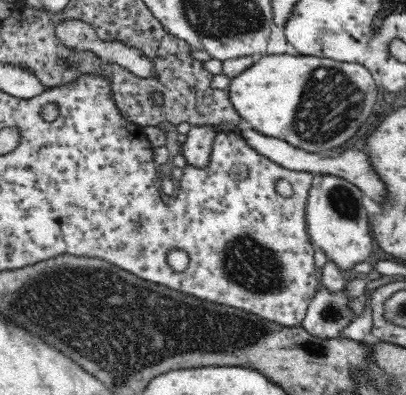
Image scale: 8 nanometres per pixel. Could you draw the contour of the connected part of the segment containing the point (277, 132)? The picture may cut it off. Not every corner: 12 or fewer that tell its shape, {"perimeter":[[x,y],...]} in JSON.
{"perimeter":[[264,55],[228,96],[254,131],[320,154],[376,103],[362,64]]}

